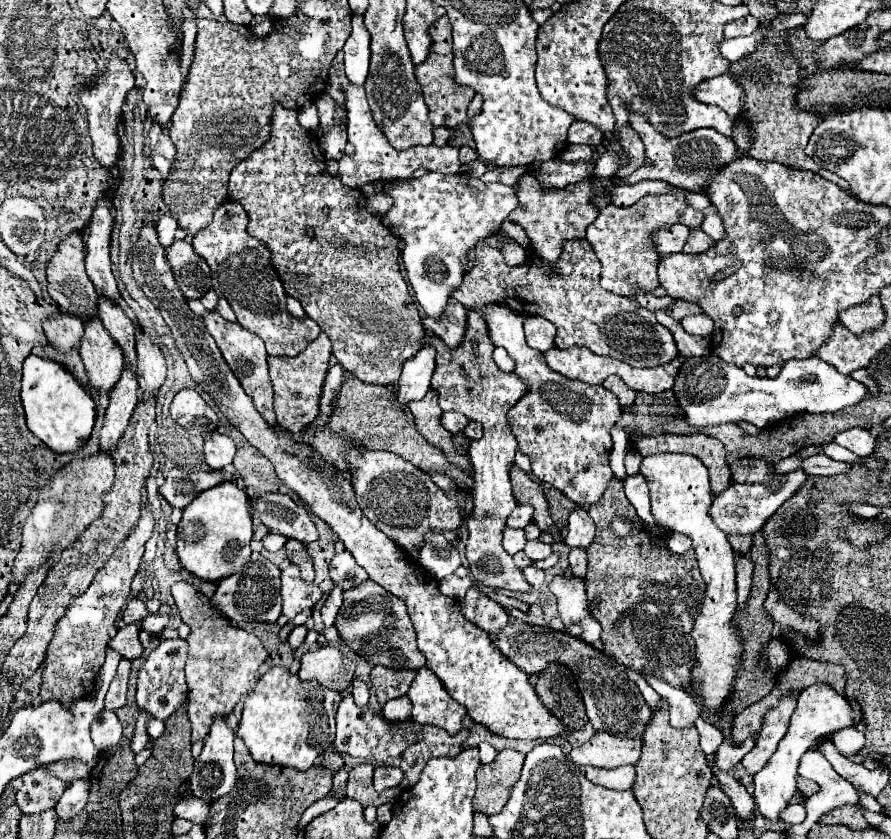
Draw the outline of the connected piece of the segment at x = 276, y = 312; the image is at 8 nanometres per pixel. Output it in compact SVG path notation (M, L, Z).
M227 200L215 210L213 222L193 236L193 250L209 264L217 296L231 304L237 314L237 322L243 328L257 334L265 342L269 356L297 356L319 336L321 328L317 328L309 316L299 320L289 314L287 294L271 262L273 252L269 252L261 240L249 236L247 224L249 216L243 206L237 200Z

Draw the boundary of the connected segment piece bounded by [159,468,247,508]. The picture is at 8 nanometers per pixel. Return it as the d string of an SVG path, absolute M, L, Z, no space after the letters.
M173 468L165 474L165 482L161 484L159 492L167 498L167 502L175 508L185 508L191 504L191 500L201 494L203 490L217 486L225 480L235 480L243 490L247 488L245 482L241 478L237 478L231 472L225 470L211 470L211 472L193 472L193 474L185 474L179 468Z

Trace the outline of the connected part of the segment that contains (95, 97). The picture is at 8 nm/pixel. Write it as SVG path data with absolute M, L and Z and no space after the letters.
M115 56L109 60L107 64L107 70L103 72L103 76L93 84L93 88L89 90L83 90L79 96L81 96L81 102L83 106L87 108L87 120L89 120L89 134L93 138L93 154L95 158L107 166L107 168L113 168L115 162L117 162L117 156L119 156L119 138L117 138L117 124L119 124L119 116L121 116L121 106L125 102L125 96L127 92L135 86L135 74L131 72L129 64Z

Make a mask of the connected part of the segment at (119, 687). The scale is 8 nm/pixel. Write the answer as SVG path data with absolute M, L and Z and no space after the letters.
M123 658L119 662L119 670L117 676L113 678L107 696L105 696L105 710L117 710L123 708L127 704L127 680L131 674L131 660Z

